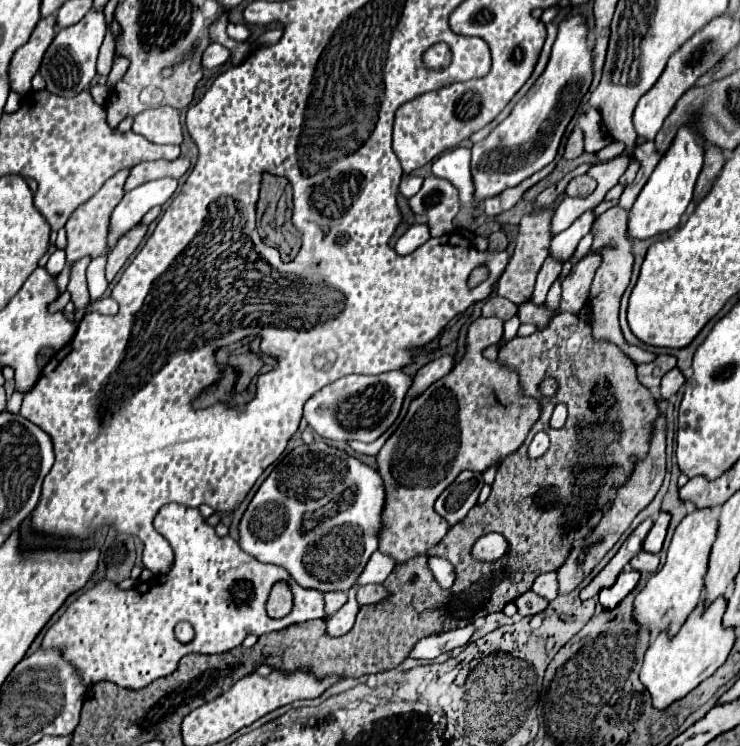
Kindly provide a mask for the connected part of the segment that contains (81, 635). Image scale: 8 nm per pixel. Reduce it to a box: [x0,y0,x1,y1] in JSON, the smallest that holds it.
[42,505,324,689]

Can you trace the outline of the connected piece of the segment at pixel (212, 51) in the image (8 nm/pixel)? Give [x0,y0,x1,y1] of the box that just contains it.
[204,43,230,69]

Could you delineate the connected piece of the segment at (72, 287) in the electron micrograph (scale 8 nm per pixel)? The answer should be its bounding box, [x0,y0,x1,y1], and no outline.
[68,259,90,325]

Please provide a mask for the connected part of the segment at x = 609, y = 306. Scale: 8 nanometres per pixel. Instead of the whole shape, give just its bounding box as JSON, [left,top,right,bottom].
[588,207,656,365]

